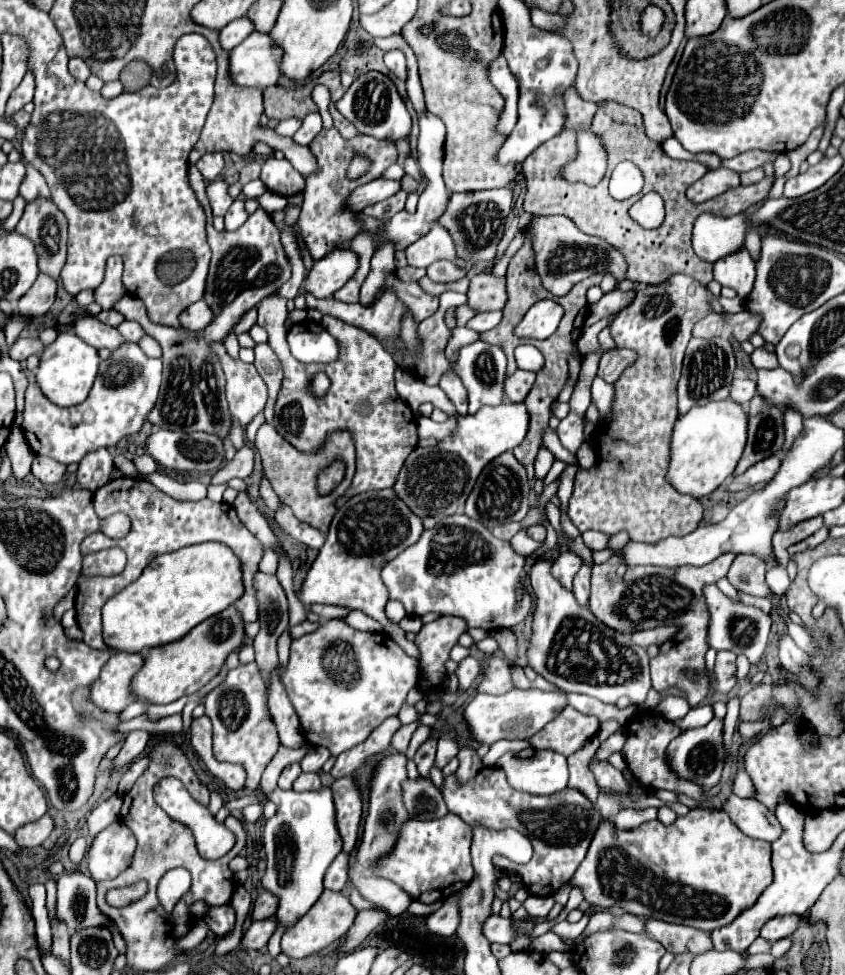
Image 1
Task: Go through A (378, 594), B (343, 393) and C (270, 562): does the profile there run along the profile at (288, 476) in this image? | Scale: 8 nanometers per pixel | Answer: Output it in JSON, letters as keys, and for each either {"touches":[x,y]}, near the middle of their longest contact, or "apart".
{"A":{"touches":[331,520]},"B":{"touches":[321,450]},"C":"apart"}

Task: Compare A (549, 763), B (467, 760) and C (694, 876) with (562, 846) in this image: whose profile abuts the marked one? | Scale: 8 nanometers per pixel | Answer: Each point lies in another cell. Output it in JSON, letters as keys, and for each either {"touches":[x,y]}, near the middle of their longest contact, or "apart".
{"A":{"touches":[524,791]},"B":{"touches":[469,778]},"C":{"touches":[586,851]}}

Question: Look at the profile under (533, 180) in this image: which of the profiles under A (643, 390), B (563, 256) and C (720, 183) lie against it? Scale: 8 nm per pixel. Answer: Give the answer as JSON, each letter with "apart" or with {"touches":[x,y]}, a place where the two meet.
{"A":{"touches":[675,274]},"B":{"touches":[588,234]},"C":{"touches":[708,199]}}

